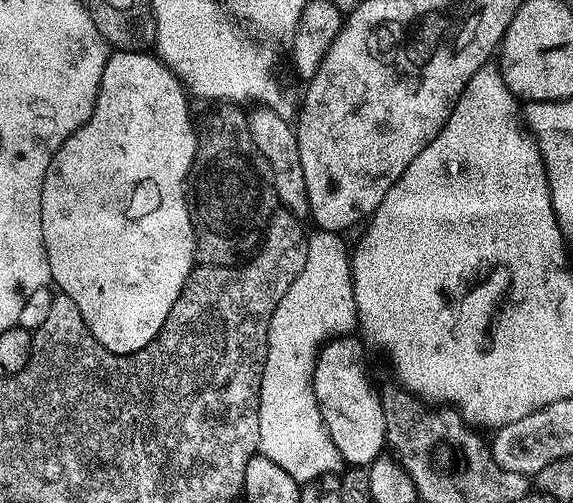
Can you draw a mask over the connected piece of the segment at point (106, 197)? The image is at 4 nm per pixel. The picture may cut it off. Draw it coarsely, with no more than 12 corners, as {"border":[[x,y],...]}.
{"border":[[109,53],[42,184],[50,282],[111,354],[196,262],[175,70]]}

